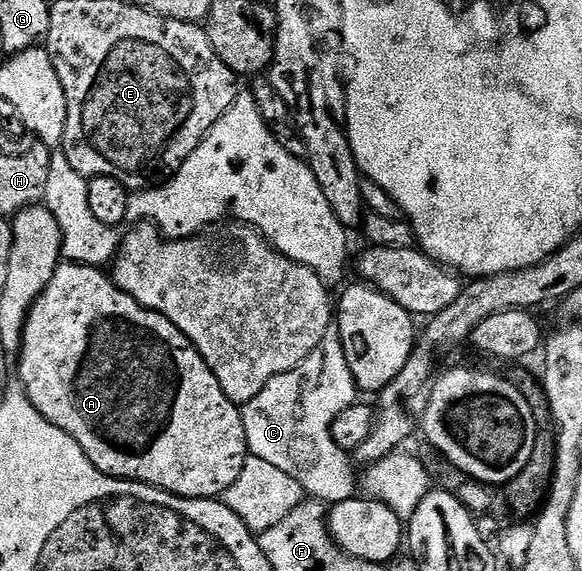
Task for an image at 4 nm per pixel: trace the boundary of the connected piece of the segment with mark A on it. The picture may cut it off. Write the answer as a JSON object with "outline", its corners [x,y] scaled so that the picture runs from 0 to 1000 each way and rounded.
{"outline":[[[108,457],[89,483],[89,490],[76,511],[58,527],[58,538],[45,562],[45,573],[38,583],[38,609],[27,622],[31,632],[31,662],[45,699],[96,750],[117,757],[137,785],[144,785],[144,799],[158,806],[158,813],[172,827],[179,827],[194,837],[211,837],[216,844],[246,844],[265,851],[271,858],[285,858],[290,865],[301,865],[311,872],[373,872],[380,874],[388,858],[405,846],[414,821],[426,797],[423,765],[419,764],[419,736],[411,706],[392,701],[385,694],[385,680],[378,680],[378,665],[357,644],[351,623],[344,623],[340,611],[326,601],[323,588],[296,567],[282,553],[247,539],[220,511],[213,511],[196,496],[187,478],[177,476],[167,466],[136,466],[132,459]]]}

